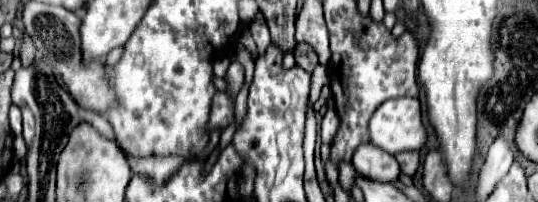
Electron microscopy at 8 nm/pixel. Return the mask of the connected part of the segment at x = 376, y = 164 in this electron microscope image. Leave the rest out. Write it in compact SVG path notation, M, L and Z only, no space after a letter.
M363 143L353 153L353 167L359 175L365 175L369 179L377 179L383 183L391 183L399 177L399 165L395 157L371 143Z

